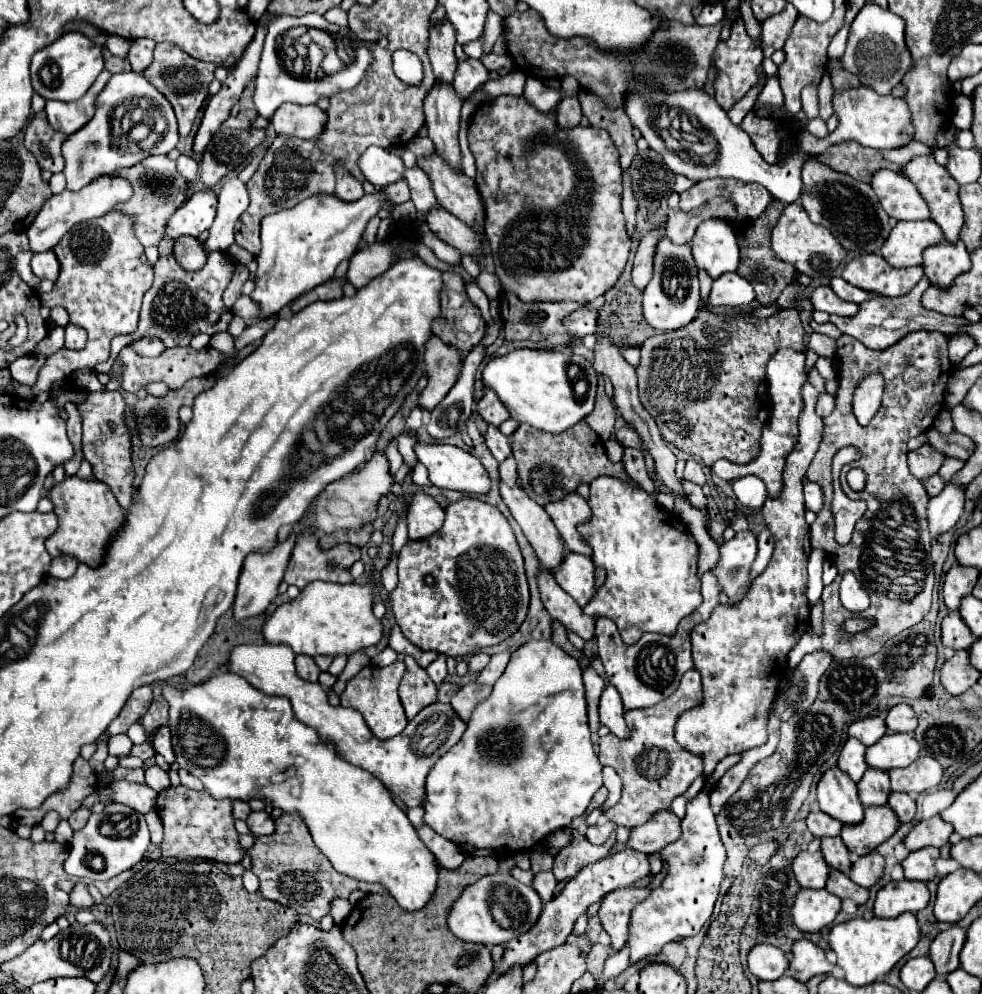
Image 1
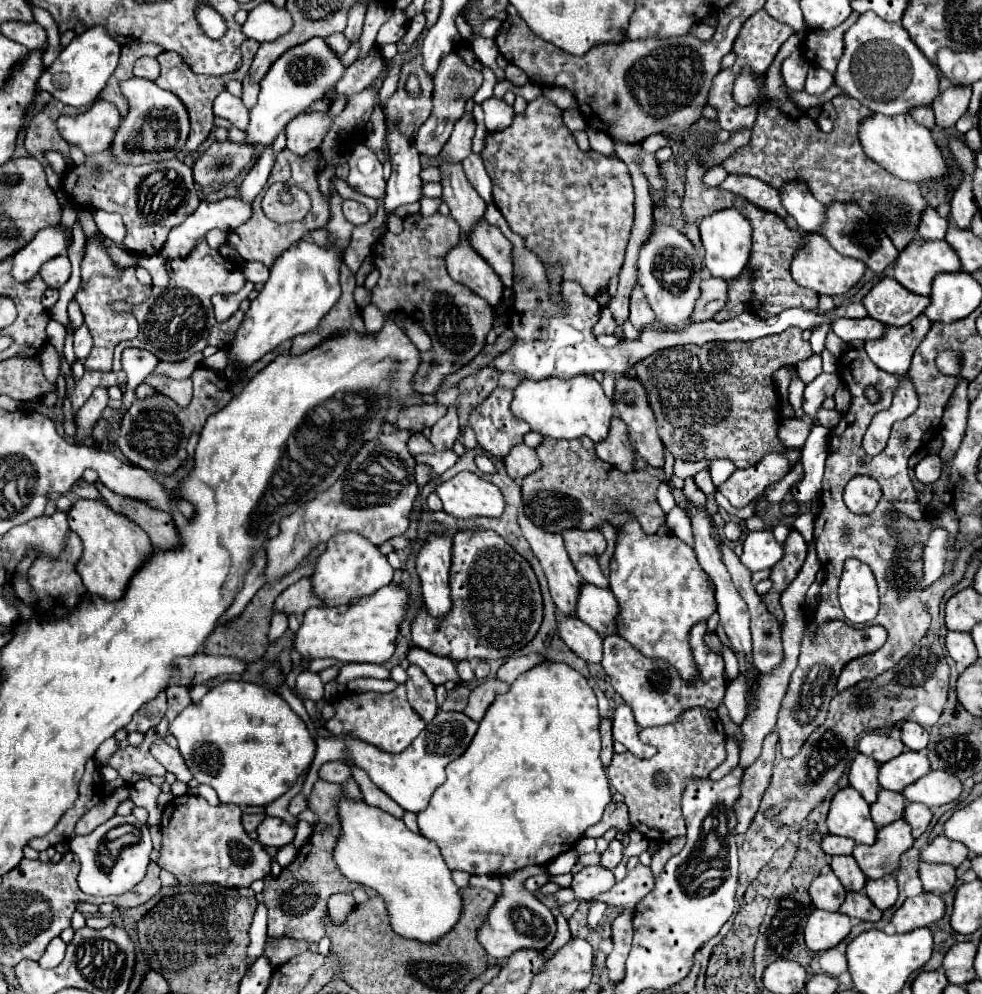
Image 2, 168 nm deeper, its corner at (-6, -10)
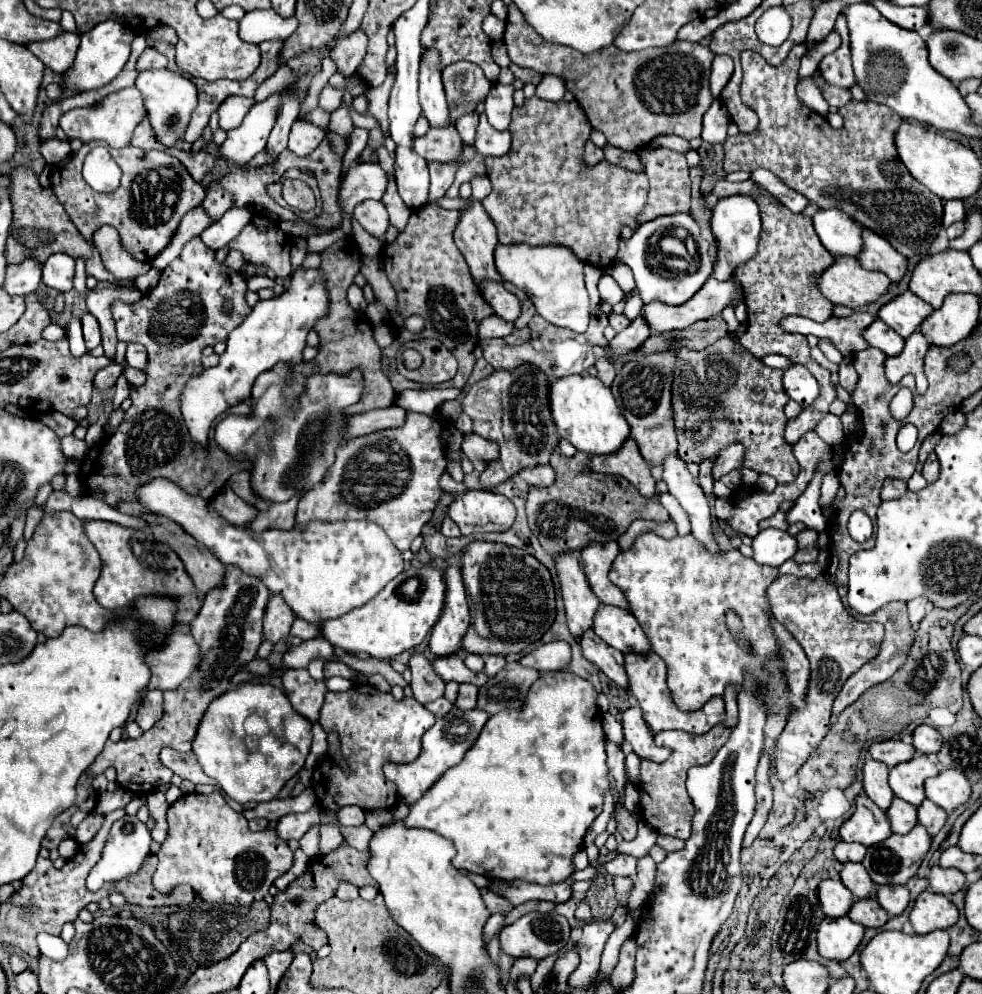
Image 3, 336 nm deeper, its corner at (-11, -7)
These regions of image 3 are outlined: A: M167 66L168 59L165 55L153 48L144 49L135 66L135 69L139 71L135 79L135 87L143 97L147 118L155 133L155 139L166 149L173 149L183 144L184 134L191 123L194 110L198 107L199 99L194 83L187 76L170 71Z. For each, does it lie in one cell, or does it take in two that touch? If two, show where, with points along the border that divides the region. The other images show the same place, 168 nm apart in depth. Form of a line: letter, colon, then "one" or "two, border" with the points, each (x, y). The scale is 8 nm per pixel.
A: two, border (166, 68), (146, 69), (139, 72)

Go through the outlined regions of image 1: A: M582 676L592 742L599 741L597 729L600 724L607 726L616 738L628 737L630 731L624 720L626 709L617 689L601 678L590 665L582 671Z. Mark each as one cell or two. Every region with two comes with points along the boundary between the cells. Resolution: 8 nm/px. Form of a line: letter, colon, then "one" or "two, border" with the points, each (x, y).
A: two, border (607, 682), (600, 693), (597, 706), (600, 723)

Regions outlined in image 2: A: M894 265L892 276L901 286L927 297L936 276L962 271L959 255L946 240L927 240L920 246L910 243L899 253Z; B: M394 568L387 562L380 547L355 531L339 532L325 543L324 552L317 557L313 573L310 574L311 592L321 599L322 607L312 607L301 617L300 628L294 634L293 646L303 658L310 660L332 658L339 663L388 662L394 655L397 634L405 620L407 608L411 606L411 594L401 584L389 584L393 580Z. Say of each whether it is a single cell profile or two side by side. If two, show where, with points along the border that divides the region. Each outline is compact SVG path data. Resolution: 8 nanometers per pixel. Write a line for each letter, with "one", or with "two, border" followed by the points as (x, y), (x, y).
A: one
B: two, border (388, 584), (371, 595), (353, 600), (345, 605), (335, 607), (323, 606)

